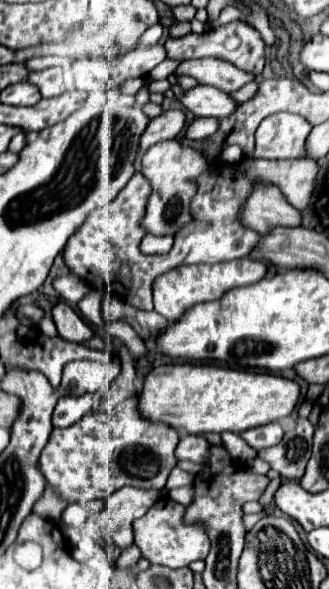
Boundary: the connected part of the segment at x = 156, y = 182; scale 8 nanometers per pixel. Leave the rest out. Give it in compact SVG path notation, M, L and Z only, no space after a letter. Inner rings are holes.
M176 139L152 145L142 157L142 175L148 179L152 193L148 195L148 205L140 227L152 235L174 235L180 227L188 225L192 221L190 203L198 191L196 179L208 175L210 171L212 165L198 151L182 147Z

